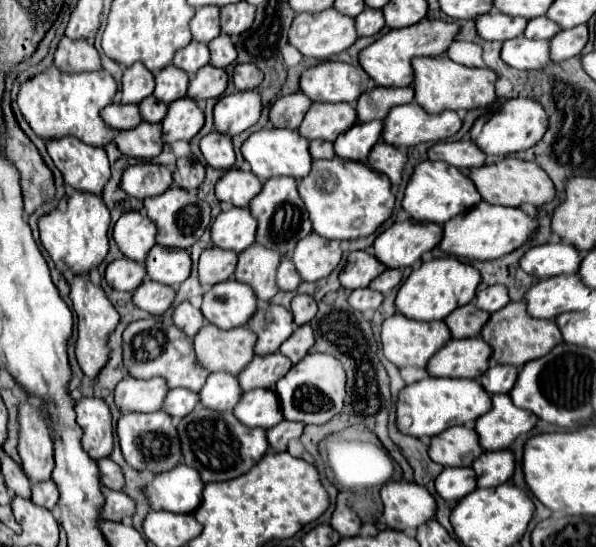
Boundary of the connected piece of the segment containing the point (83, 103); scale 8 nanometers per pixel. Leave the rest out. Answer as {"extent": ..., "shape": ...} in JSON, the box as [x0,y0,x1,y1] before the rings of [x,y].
{"extent":[17,66,117,146],"shape":[[[51,66],[47,72],[27,80],[17,96],[17,106],[31,126],[31,130],[43,140],[59,140],[65,136],[75,136],[77,140],[91,146],[107,146],[111,142],[111,130],[101,120],[99,112],[111,104],[117,92],[113,76],[105,70],[101,72],[81,72],[65,74]]]}

